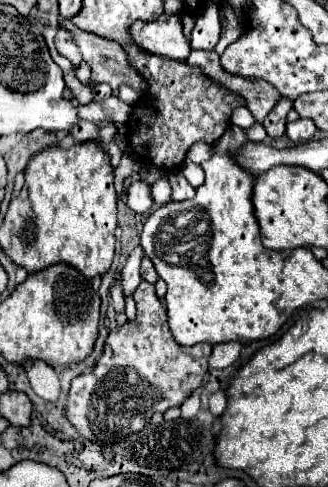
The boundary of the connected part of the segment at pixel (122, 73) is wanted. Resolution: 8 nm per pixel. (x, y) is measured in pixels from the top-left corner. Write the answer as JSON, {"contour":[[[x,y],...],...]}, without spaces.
{"contour":[[[60,18],[58,28],[64,28],[72,34],[72,40],[76,40],[76,46],[92,68],[92,78],[98,84],[106,82],[112,86],[112,90],[116,90],[116,86],[120,86],[122,82],[130,84],[138,92],[144,92],[144,88],[148,88],[146,80],[128,66],[126,52],[118,42],[84,32],[64,18]]]}

